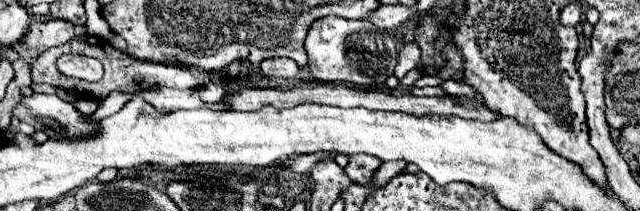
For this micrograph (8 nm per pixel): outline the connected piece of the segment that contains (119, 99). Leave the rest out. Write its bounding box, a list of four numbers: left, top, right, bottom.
[85,91,133,121]

